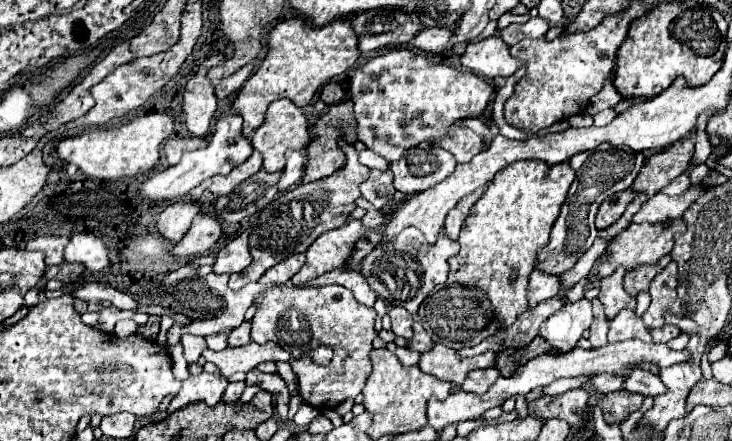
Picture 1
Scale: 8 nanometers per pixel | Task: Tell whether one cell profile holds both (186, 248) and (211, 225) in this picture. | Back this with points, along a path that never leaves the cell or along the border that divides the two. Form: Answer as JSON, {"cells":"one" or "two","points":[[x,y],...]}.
{"cells":"one","points":[[197,232]]}

